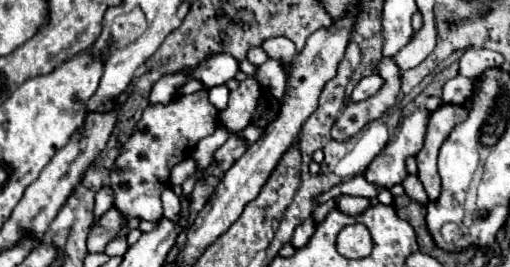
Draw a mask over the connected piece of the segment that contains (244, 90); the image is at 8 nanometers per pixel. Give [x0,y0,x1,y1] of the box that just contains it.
[218,78,262,132]

